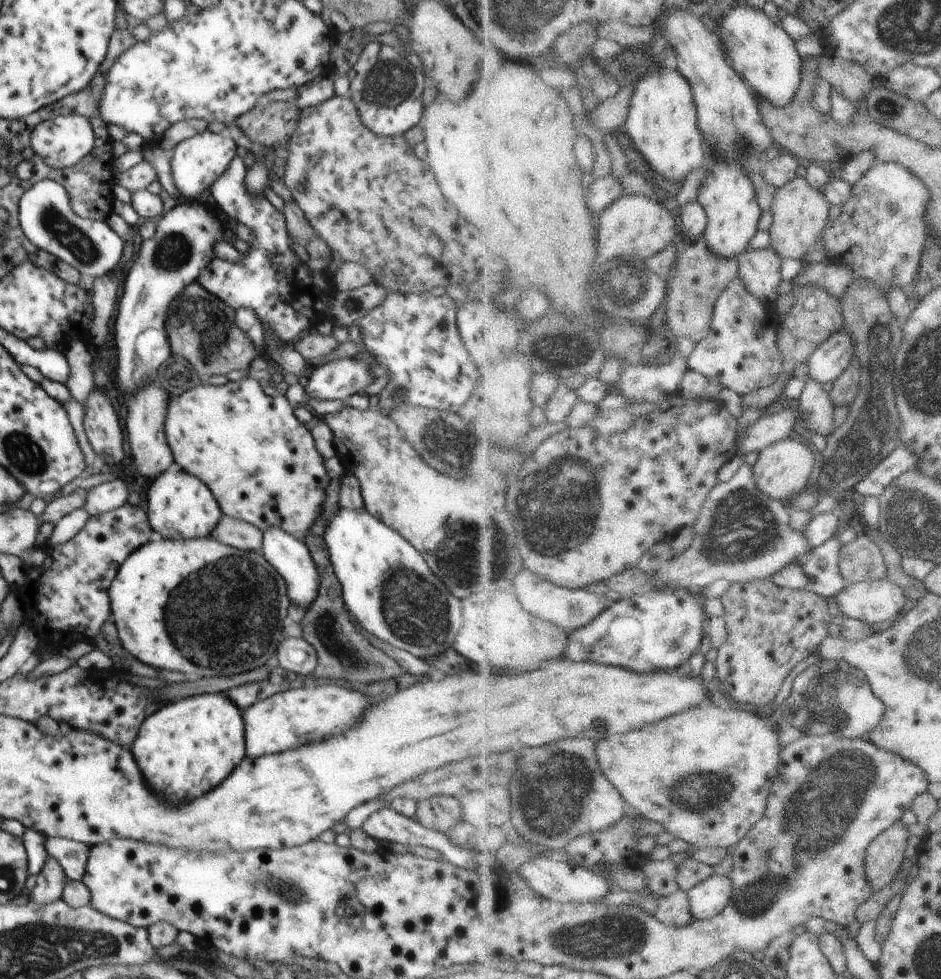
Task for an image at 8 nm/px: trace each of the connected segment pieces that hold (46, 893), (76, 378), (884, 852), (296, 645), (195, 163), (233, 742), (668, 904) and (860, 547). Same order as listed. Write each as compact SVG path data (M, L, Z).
M47 855L42 872L37 876L37 885L31 892L29 902L43 905L60 899L68 881L64 874L66 869L53 856Z
M82 340L70 342L70 346L65 347L65 357L70 367L70 376L65 384L71 392L74 400L85 403L90 393L95 388L94 375L90 370L96 349Z
M900 821L871 844L867 852L867 879L876 893L887 889L896 880L907 858L911 838L908 825Z
M304 637L284 638L277 648L278 664L302 678L312 675L319 658L316 649Z
M210 130L180 142L169 153L171 173L178 190L178 197L182 200L197 200L200 194L204 194L204 190L208 190L228 168L236 156L236 148L236 143L228 133L215 133Z
M202 693L170 702L143 720L129 751L148 788L166 803L182 805L182 800L196 800L216 788L243 761L246 747L242 711L225 693Z
M680 890L668 898L664 898L656 917L671 927L689 927L696 922L691 909L691 894Z
M867 534L844 546L841 568L846 580L852 584L889 578L889 566L883 548Z

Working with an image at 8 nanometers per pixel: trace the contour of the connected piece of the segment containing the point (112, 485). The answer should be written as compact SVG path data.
M128 473L123 474L119 478L90 489L83 508L91 516L96 516L126 505L128 503L128 496L130 496L128 483L131 483L131 478L133 477Z

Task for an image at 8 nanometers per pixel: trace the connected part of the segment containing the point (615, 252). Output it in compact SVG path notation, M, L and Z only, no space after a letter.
M625 195L601 214L598 238L600 252L604 256L602 260L607 262L618 256L638 256L646 260L667 250L678 234L678 224L672 215L661 202L650 200L643 195Z

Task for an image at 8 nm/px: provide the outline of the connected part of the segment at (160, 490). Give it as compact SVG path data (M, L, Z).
M184 469L165 470L155 479L147 481L147 500L150 526L154 531L159 532L165 539L197 539L211 536L212 529L222 518L223 512L217 503L213 492L197 477Z

